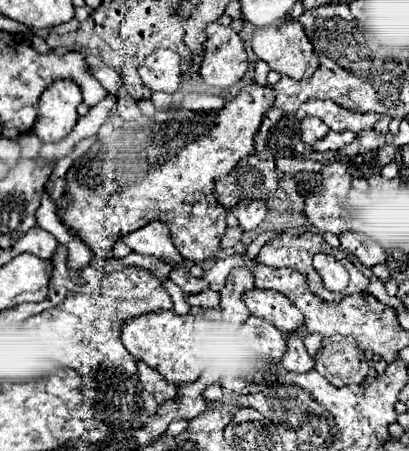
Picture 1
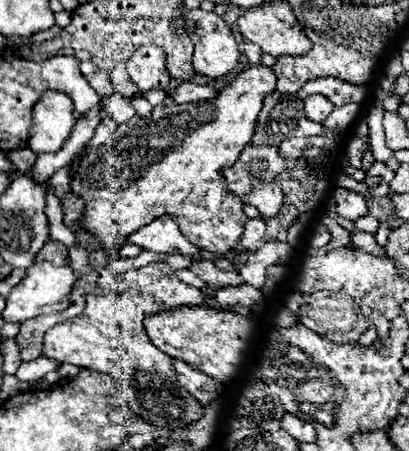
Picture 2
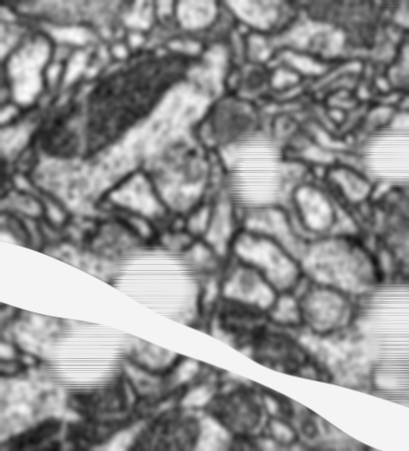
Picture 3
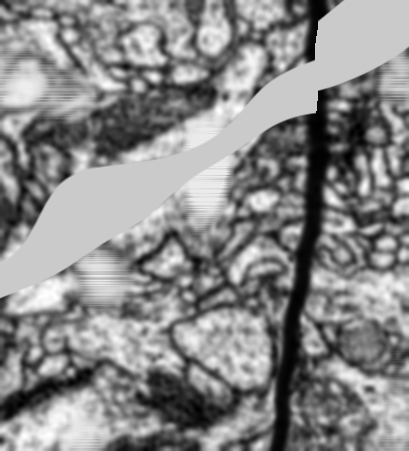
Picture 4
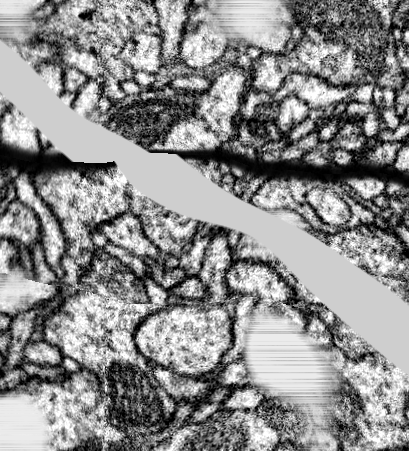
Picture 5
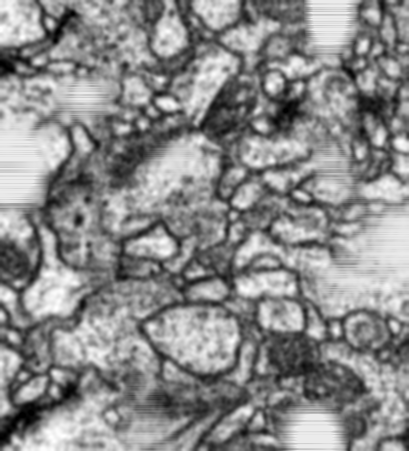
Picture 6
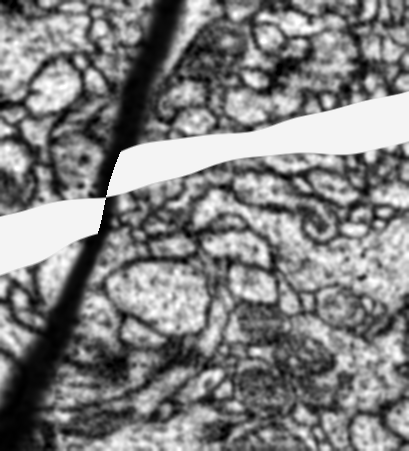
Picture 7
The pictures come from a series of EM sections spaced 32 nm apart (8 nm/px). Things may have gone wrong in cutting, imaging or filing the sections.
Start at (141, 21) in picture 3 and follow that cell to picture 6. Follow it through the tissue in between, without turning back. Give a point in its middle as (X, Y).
(135, 95)

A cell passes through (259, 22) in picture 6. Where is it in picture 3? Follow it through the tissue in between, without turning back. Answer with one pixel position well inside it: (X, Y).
(340, 19)

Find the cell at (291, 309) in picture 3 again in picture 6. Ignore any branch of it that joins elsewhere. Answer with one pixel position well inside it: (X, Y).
(316, 328)

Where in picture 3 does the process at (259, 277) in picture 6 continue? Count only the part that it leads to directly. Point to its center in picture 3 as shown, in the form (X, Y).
(280, 273)

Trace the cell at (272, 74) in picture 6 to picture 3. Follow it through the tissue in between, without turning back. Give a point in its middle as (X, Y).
(282, 79)

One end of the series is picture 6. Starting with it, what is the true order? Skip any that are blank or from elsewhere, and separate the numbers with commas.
6, 7, 4, 2, 1, 5, 3

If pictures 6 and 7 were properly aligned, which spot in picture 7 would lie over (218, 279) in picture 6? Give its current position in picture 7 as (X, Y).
(180, 234)

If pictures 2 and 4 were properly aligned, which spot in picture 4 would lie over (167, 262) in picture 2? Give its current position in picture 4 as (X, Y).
(175, 286)

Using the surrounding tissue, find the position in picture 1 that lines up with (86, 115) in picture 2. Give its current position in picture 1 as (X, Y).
(92, 112)

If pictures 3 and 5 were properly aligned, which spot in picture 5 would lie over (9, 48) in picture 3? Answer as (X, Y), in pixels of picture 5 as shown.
(1, 105)

